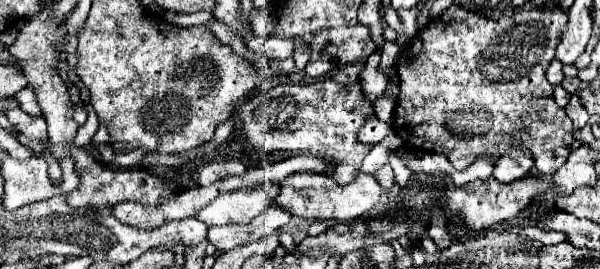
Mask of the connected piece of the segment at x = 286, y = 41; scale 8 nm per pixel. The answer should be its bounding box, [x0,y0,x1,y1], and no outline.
[246,36,294,60]

